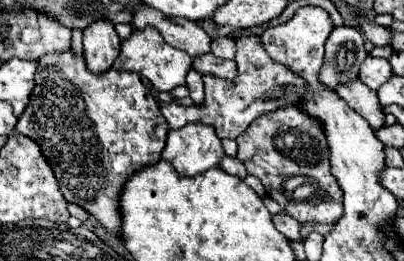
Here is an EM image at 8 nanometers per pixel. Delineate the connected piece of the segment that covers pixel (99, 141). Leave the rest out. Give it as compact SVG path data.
M71 52L43 56L37 68L37 84L33 88L33 96L29 100L29 108L21 114L17 122L17 132L37 140L41 152L49 160L53 172L59 178L59 188L67 202L79 204L89 214L93 214L101 226L119 238L121 228L121 190L125 182L145 166L153 166L161 160L161 152L165 148L169 124L161 114L159 102L153 96L153 86L145 76L137 76L135 72L121 74L113 68L105 72L105 76L91 76L85 68L83 56L73 56Z

